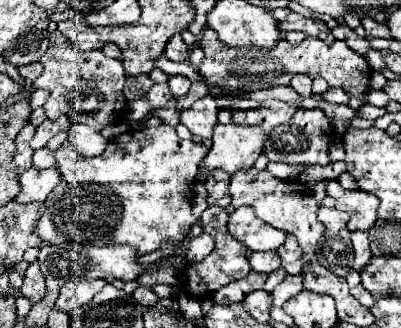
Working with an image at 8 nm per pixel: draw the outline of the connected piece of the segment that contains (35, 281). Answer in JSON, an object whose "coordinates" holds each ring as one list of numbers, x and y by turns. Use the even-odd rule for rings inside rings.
{"coordinates":[[37,261,35,263,31,263,29,265,29,269,27,269,27,273,25,273,25,279,23,279,23,285,21,285,21,289,19,289,19,293,23,295,23,297,27,297,33,305,37,305,43,297,45,297,45,277,43,277,43,273,39,271,39,265,37,265]]}

